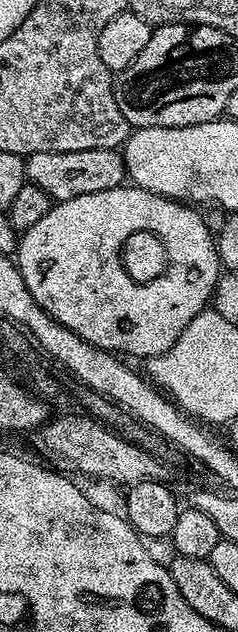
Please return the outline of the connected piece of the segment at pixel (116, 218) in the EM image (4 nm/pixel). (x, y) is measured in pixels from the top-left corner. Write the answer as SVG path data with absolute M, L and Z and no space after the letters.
M120 186L113 190L101 190L97 194L81 194L77 198L69 198L52 203L49 214L29 226L29 230L22 233L17 240L17 263L21 278L25 278L25 286L29 286L29 294L37 298L39 305L44 308L61 326L73 330L85 342L93 346L103 348L107 352L126 354L131 356L143 356L150 358L169 350L177 338L181 338L181 330L197 318L212 303L215 295L215 286L221 275L219 262L219 250L217 240L210 230L206 228L203 216L190 203L171 200L161 194L153 194L144 188L134 186Z

